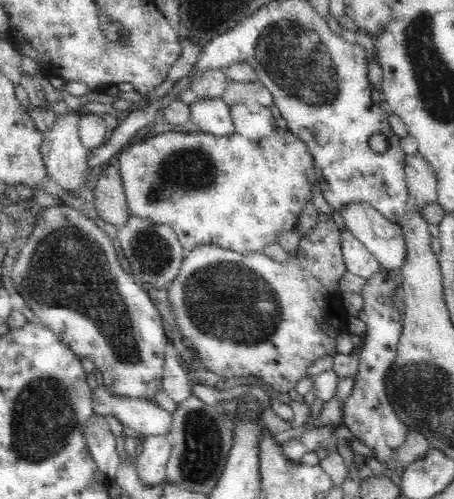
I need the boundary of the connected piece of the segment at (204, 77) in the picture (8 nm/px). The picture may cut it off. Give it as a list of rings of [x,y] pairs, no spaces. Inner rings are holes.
[[[206,69],[191,80],[189,87],[179,94],[179,99],[189,105],[204,98],[221,98],[228,82],[222,70]]]

